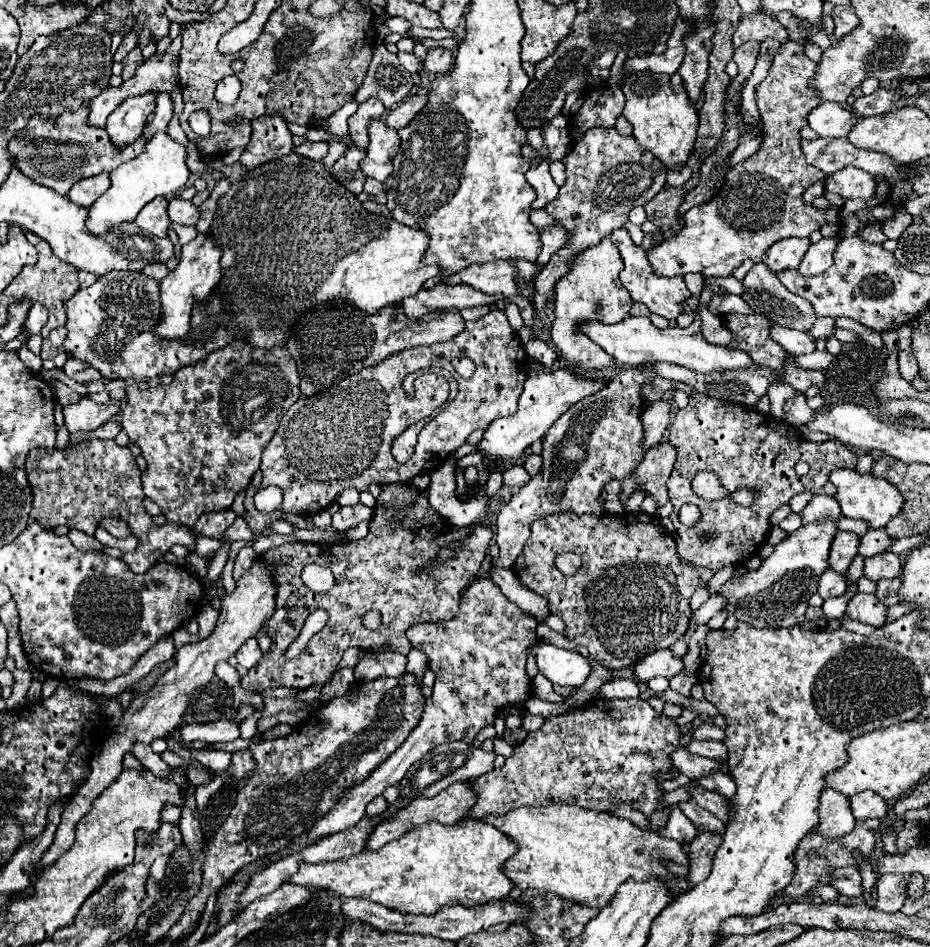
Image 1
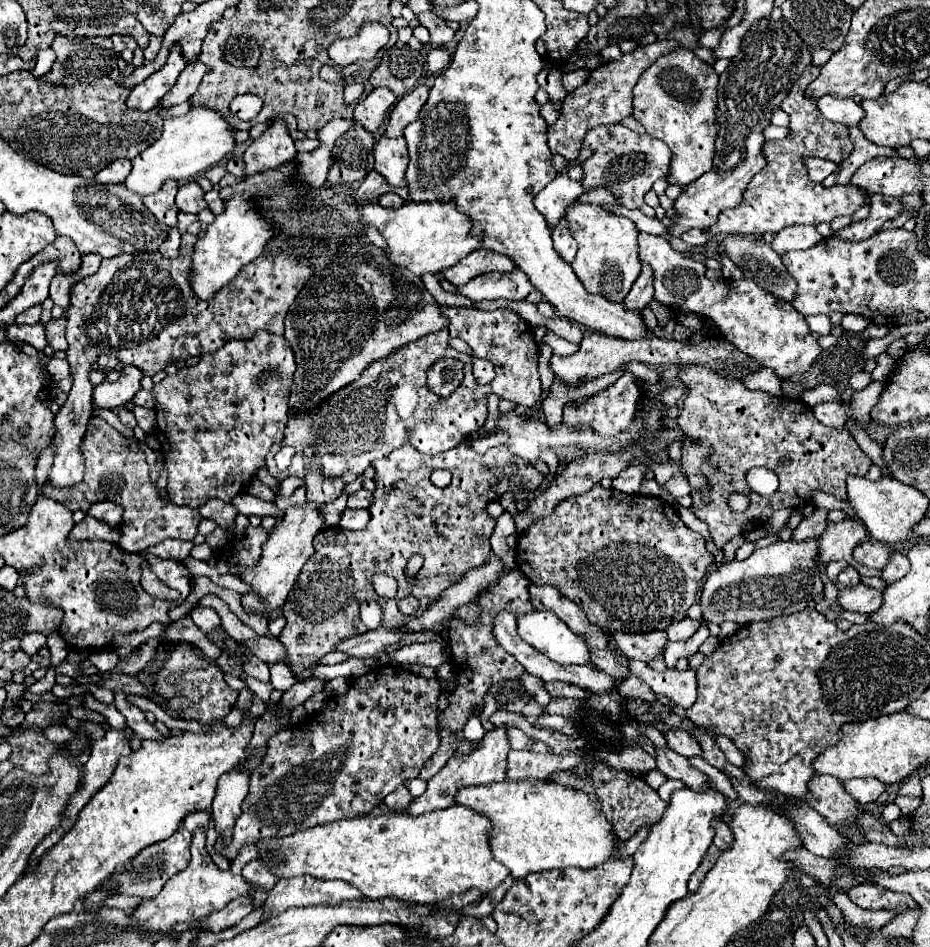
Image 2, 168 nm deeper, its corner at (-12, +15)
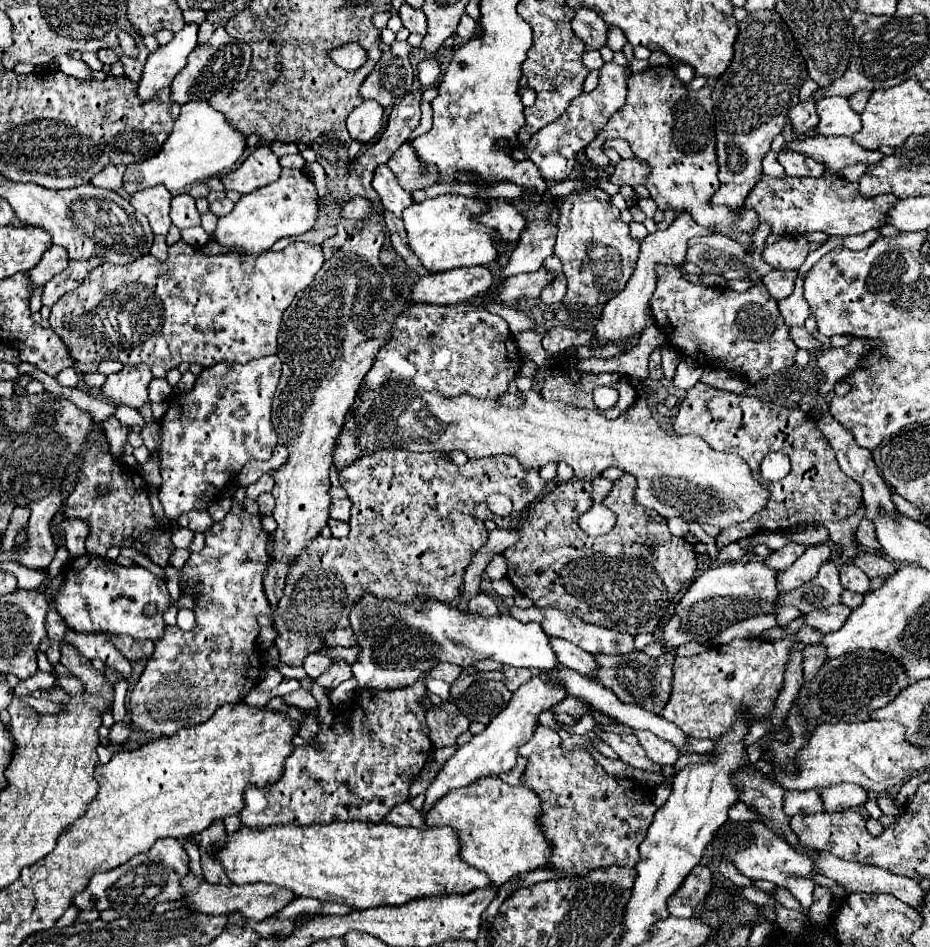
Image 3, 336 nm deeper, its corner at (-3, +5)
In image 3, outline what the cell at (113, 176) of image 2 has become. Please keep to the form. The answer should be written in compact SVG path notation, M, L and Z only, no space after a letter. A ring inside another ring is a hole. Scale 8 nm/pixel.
M106 166L100 174L96 174L96 178L92 178L92 186L120 192L124 170L126 170L126 166Z

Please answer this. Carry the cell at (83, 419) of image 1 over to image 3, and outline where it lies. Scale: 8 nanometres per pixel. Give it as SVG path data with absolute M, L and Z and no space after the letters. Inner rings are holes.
M126 366L116 374L106 378L100 396L110 404L126 404L132 408L142 408L148 402L148 384L152 374L148 366Z

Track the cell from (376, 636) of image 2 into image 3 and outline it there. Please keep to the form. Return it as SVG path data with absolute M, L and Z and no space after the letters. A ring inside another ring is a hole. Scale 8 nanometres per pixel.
M316 652L316 654L310 654L310 656L304 660L304 670L306 670L306 674L308 674L310 678L318 678L318 676L320 676L324 670L328 670L332 664L334 664L334 660L332 660L330 656Z

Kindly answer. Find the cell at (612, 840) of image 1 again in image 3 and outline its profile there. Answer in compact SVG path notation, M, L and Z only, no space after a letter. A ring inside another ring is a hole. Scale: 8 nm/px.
M486 776L470 784L468 788L454 788L450 790L444 798L436 802L436 806L426 814L426 824L428 826L454 826L460 834L460 856L464 862L470 866L482 870L488 874L488 878L496 884L502 886L516 874L526 874L534 870L542 870L548 866L552 858L552 844L548 838L544 838L544 830L540 828L540 798L534 790L526 786L508 786L500 778Z

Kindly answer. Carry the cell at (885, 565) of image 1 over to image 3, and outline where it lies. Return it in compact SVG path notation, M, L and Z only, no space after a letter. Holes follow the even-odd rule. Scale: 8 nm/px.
M844 564L840 566L840 582L844 588L854 590L854 592L870 592L870 578L854 564Z

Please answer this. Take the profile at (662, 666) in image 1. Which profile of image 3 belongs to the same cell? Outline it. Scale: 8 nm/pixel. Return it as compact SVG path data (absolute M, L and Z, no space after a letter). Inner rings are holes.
M512 606L510 608L510 616L514 616L520 622L538 622L548 636L564 638L568 642L574 642L576 646L580 646L582 650L586 650L590 654L616 654L616 656L624 656L624 654L630 654L630 652L636 650L632 634L620 634L620 632L614 632L614 630L608 630L608 628L602 628L602 626L592 626L592 624L580 622L576 616L566 614L562 610L554 610L554 608L528 608L528 610L522 610L518 606Z

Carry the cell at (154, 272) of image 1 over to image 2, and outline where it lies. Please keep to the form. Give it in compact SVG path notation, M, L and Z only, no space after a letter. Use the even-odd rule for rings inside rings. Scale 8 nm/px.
M171 228L167 240L159 246L159 252L167 258L177 258L179 256L179 244L181 244L181 232L177 228Z

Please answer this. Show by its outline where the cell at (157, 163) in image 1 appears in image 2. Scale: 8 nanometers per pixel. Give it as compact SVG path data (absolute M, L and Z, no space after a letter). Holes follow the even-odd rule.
M191 106L185 116L165 118L161 138L131 160L133 170L127 176L125 186L139 196L147 196L157 192L167 178L187 182L207 168L219 164L235 148L235 132L237 130L233 124L229 124L217 110L205 106Z

